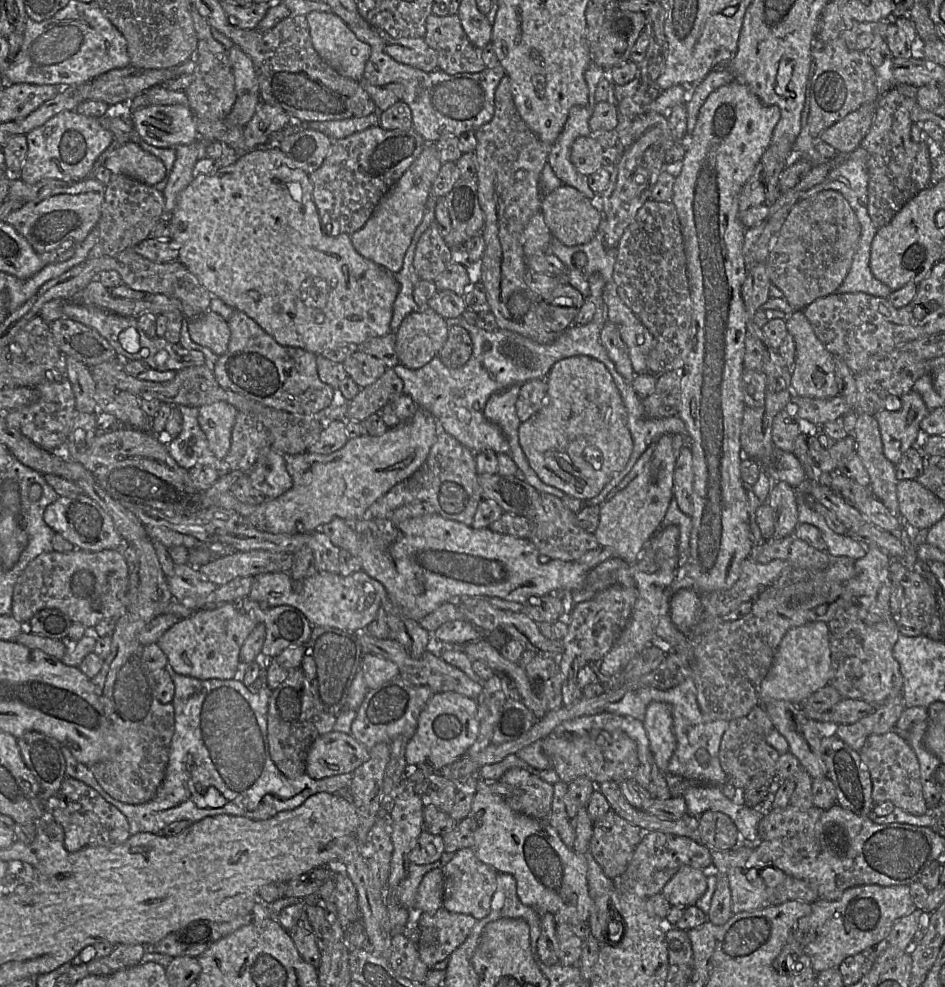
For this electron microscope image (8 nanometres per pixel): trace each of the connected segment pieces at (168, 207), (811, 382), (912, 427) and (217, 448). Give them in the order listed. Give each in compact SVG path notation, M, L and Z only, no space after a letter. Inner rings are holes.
M198 139L193 143L180 145L175 148L175 162L169 173L167 185L162 190L165 198L165 216L174 210L180 192L193 180L192 172L195 163L204 155L203 146L204 141Z
M794 311L791 315L787 315L786 326L795 342L795 361L791 368L791 390L794 395L817 399L831 399L838 396L834 356L817 338L803 311Z
M913 390L894 403L894 409L880 411L875 418L880 429L883 453L895 465L905 452L918 445L924 437L920 423L929 409L921 395Z
M224 401L198 408L198 423L206 435L208 448L223 461L231 446L232 429L238 410Z

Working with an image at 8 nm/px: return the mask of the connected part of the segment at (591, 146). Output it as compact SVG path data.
M593 134L581 136L571 146L570 160L580 174L588 177L602 167L603 151Z

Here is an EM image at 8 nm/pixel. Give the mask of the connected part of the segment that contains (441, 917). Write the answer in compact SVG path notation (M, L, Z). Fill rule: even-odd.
M444 907L435 913L414 915L415 944L429 969L445 959L468 937L477 920L468 914L453 913Z

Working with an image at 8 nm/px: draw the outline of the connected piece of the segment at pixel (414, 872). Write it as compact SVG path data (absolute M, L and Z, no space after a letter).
M443 852L436 862L426 865L410 863L408 873L394 890L394 899L402 907L414 911L418 887L424 875L435 868L442 869L454 856L454 853Z

